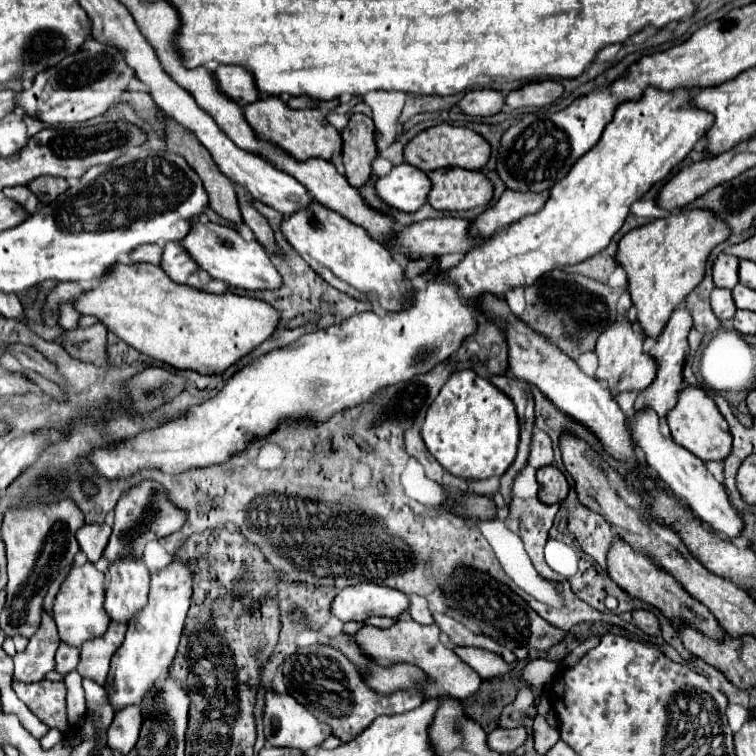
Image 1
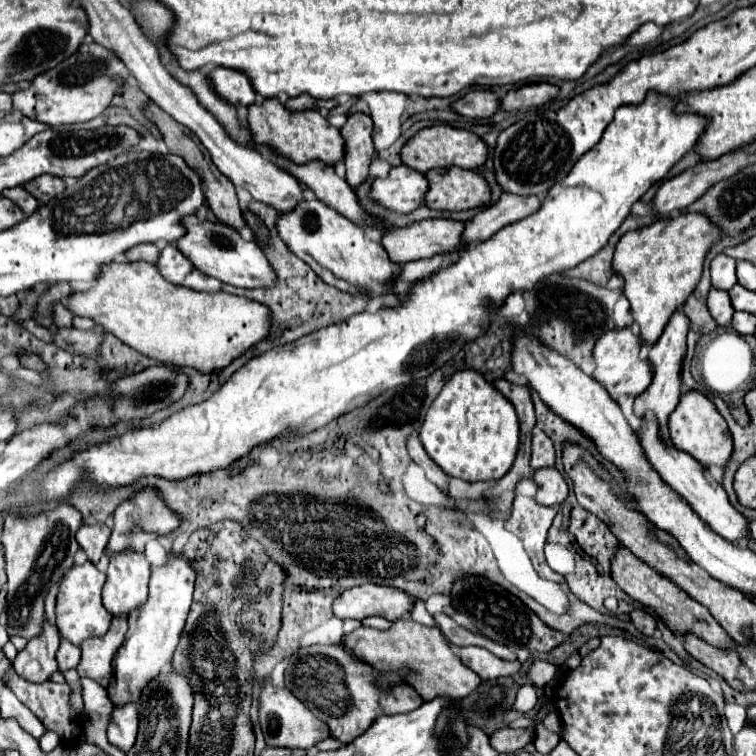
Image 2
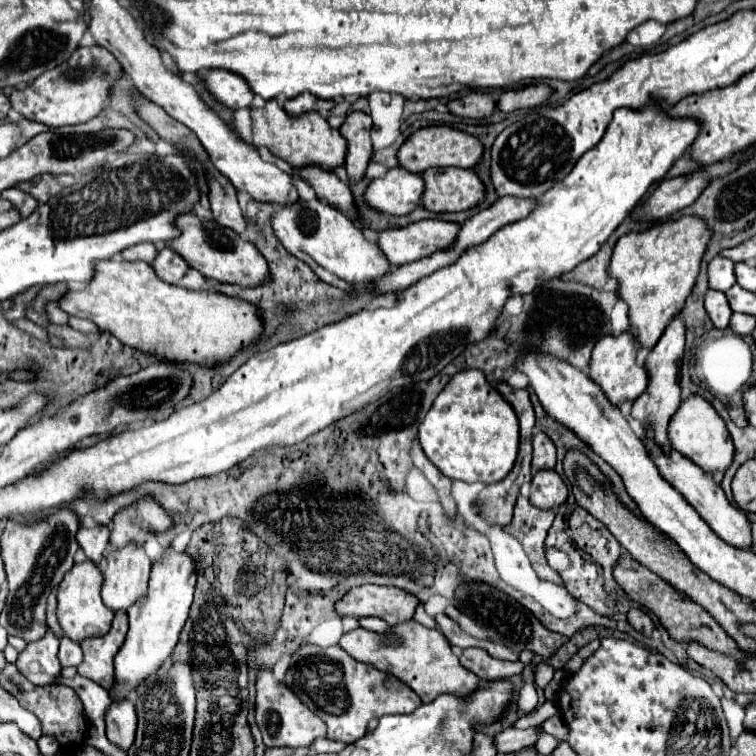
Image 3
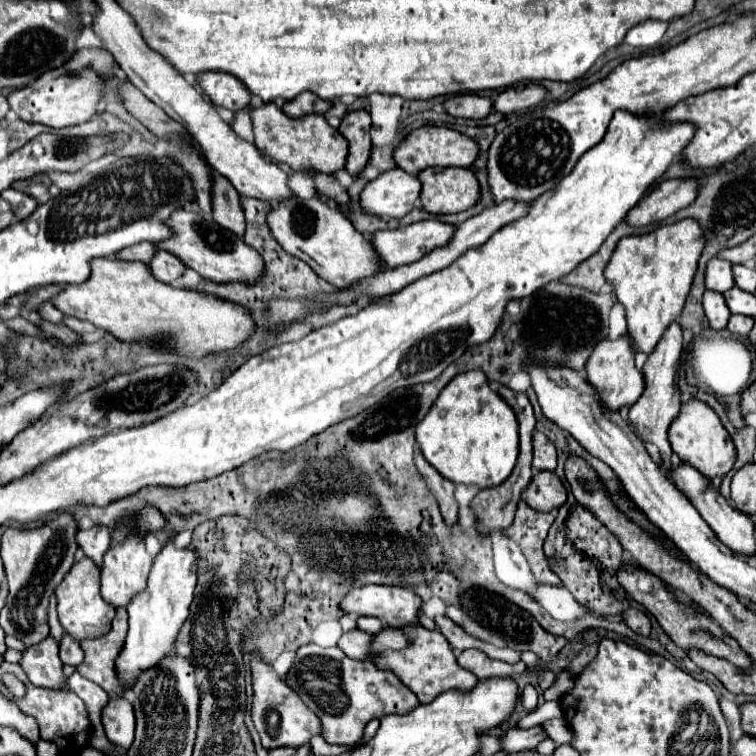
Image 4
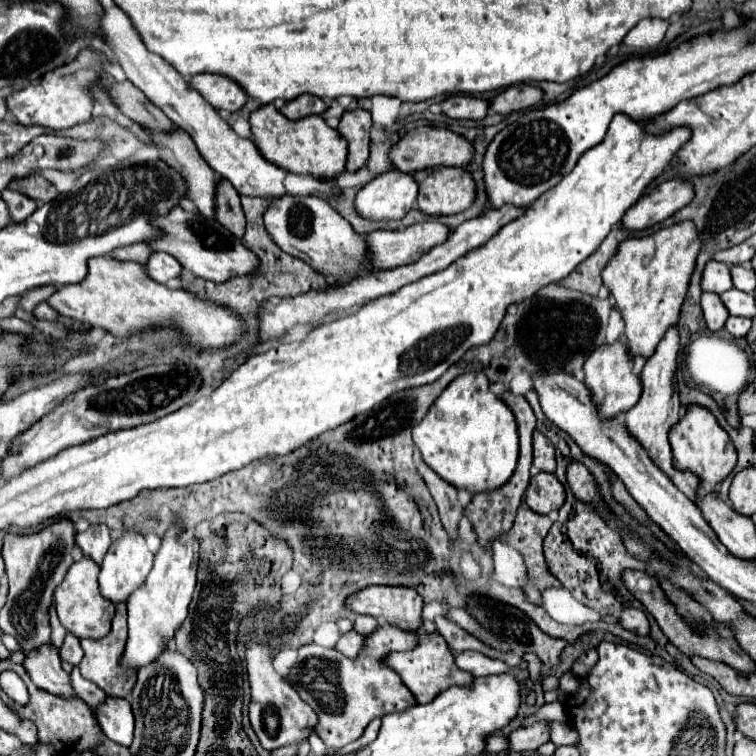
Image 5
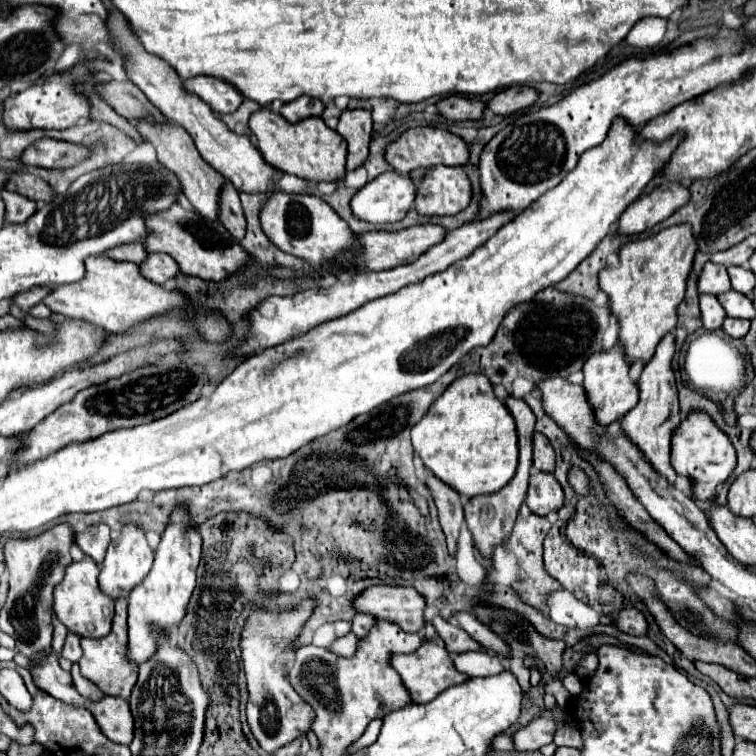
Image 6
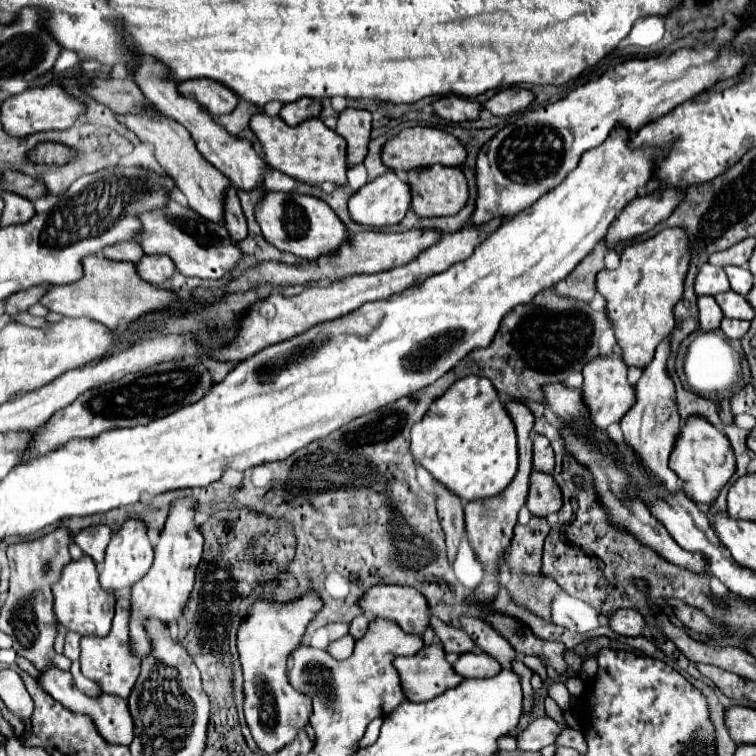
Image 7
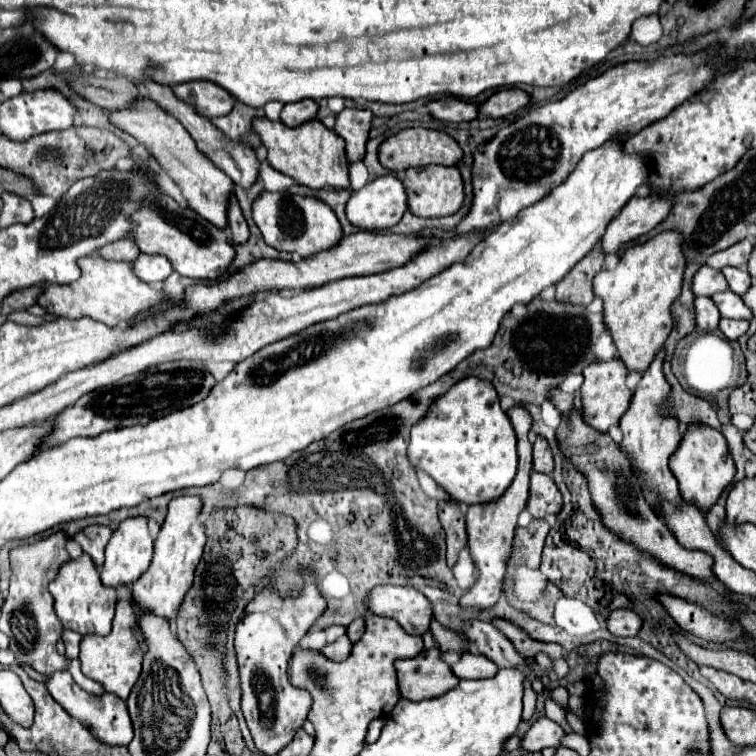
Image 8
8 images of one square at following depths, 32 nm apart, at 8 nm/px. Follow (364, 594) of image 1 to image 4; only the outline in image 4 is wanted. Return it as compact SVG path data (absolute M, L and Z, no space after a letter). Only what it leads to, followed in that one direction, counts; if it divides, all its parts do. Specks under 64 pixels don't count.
M362 586L348 592L342 610L356 616L374 616L392 628L418 624L422 598L402 586Z

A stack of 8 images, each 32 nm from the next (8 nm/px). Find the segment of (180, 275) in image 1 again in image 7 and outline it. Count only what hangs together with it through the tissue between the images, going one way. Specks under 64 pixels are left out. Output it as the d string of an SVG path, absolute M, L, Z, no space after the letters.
M164 254L144 256L136 262L136 272L142 276L142 280L146 280L150 284L166 282L174 274L174 270L176 270L174 262Z

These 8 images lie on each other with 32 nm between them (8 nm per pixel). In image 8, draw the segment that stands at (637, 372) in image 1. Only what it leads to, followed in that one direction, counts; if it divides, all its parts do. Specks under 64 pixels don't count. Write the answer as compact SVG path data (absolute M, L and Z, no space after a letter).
M618 358L608 360L608 362L594 362L584 368L584 384L580 390L580 400L582 400L582 418L588 426L592 426L598 432L608 432L612 424L620 422L620 416L626 412L630 404L630 390L626 388L626 366Z

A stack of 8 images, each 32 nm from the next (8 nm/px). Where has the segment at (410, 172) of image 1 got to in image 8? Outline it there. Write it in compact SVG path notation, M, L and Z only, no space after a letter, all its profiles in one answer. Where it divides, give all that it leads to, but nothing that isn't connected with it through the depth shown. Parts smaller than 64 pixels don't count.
M386 174L368 182L362 190L352 192L346 204L346 218L360 230L386 230L400 222L408 210L404 184Z

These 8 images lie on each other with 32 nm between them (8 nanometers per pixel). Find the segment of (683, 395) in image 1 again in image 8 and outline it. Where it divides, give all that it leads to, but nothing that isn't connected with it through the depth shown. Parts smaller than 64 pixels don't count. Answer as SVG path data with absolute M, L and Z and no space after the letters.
M692 424L686 430L686 438L682 440L676 454L670 458L670 470L678 480L680 496L688 500L688 504L698 506L698 510L708 512L724 492L724 488L734 478L734 460L726 448L724 436L708 426Z

